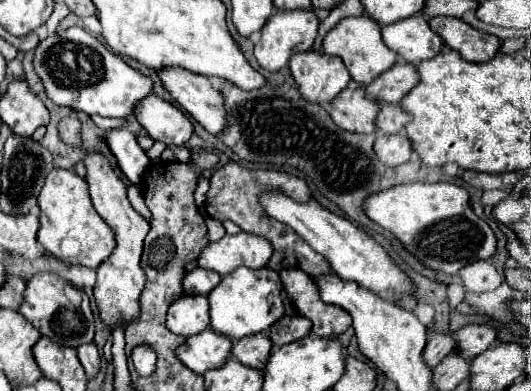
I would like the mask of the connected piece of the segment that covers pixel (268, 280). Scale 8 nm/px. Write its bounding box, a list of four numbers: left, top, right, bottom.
[208,265,284,341]

